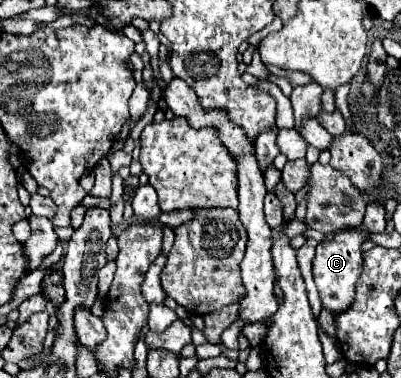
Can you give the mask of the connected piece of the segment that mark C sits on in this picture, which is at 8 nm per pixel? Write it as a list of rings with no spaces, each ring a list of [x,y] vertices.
[[[341,231],[335,233],[331,241],[319,243],[315,249],[315,259],[313,259],[313,277],[315,285],[319,289],[321,305],[323,309],[331,313],[343,313],[349,309],[355,297],[355,283],[357,277],[361,275],[361,243],[365,241],[369,233],[357,233],[357,231]]]

